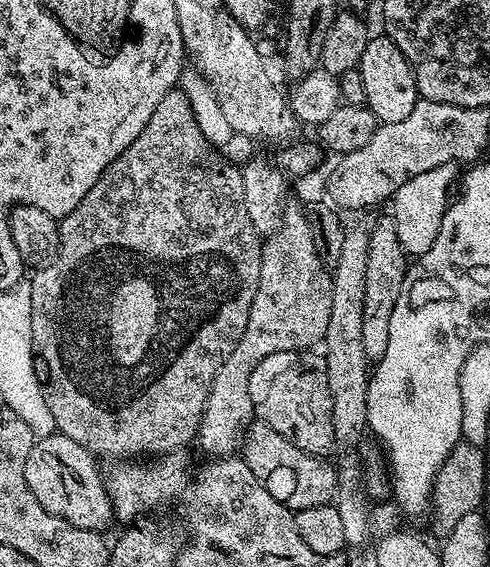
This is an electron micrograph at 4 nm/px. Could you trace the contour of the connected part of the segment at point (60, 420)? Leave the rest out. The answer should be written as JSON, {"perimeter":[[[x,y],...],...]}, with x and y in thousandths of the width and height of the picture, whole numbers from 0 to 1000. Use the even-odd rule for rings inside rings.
{"perimeter":[[[371,155],[347,157],[337,168],[337,175],[329,175],[329,182],[320,182],[320,190],[312,194],[304,217],[296,217],[296,231],[288,231],[288,238],[280,238],[280,245],[271,245],[271,252],[263,252],[263,259],[255,259],[255,266],[247,275],[214,300],[206,309],[206,316],[198,316],[198,323],[190,323],[190,337],[182,337],[182,344],[173,344],[173,351],[165,351],[165,358],[157,358],[157,365],[149,365],[149,372],[141,372],[141,379],[120,390],[120,444],[94,467],[73,473],[65,480],[71,481],[65,489],[61,483],[59,497],[65,506],[65,612],[69,628],[84,646],[84,674],[92,713],[100,718],[110,755],[141,774],[149,774],[149,781],[165,781],[165,788],[180,792],[198,810],[212,810],[210,806],[235,806],[227,810],[292,810],[302,802],[331,802],[371,794],[382,788],[373,785],[386,783],[388,778],[392,783],[406,762],[406,748],[414,737],[418,711],[422,709],[435,668],[443,661],[451,640],[459,640],[459,633],[467,633],[467,626],[476,626],[476,612],[484,612],[492,591],[500,591],[500,570],[508,570],[508,541],[516,541],[516,520],[524,520],[524,492],[533,485],[537,434],[531,413],[520,409],[516,393],[508,386],[508,372],[500,372],[500,330],[492,330],[496,307],[490,293],[486,289],[482,293],[469,291],[467,286],[453,284],[439,270],[445,268],[422,250],[418,238],[410,238],[410,224],[402,224],[394,189],[386,182],[386,175],[373,166]]]}

